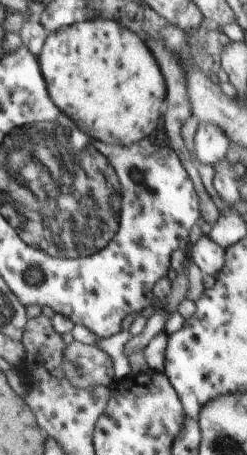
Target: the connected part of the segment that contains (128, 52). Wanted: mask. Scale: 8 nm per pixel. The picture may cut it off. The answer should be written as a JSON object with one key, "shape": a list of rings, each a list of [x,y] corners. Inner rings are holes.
{"shape":[[[111,19],[75,22],[48,35],[38,59],[56,111],[70,117],[90,138],[129,145],[141,137],[154,137],[167,85],[152,50],[138,33]]]}

